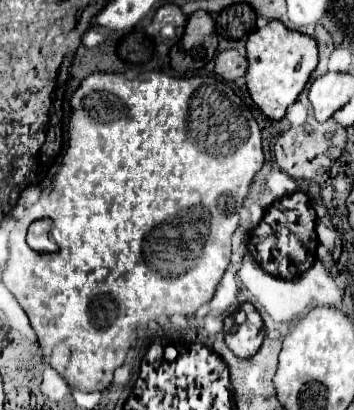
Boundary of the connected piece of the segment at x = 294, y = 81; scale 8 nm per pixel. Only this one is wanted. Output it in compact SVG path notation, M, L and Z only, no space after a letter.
M270 20L264 28L254 30L248 36L248 72L246 86L252 100L272 120L284 118L288 106L292 106L304 90L312 70L318 64L318 42L312 36L288 30L282 22Z

